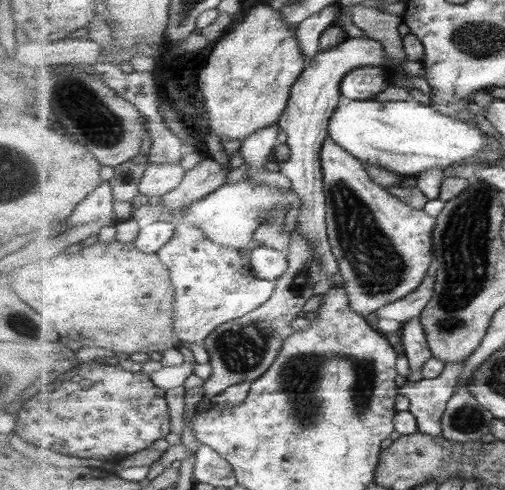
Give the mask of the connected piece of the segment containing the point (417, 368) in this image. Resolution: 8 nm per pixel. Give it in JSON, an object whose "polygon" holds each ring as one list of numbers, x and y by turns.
{"polygon":[[414,318,406,323,400,331,401,344,404,347,404,355,408,358,410,375,406,381,416,383,424,379,422,369,432,358,432,352,427,342,426,331,422,327,420,318]]}

